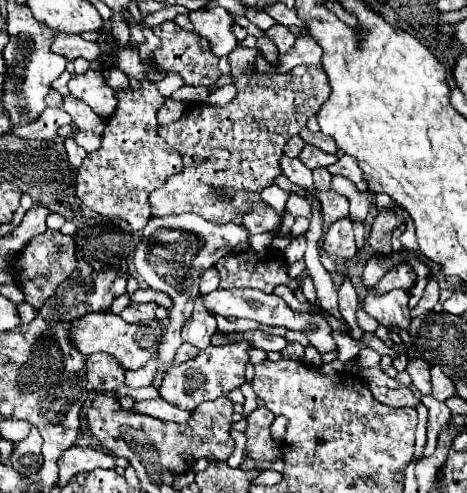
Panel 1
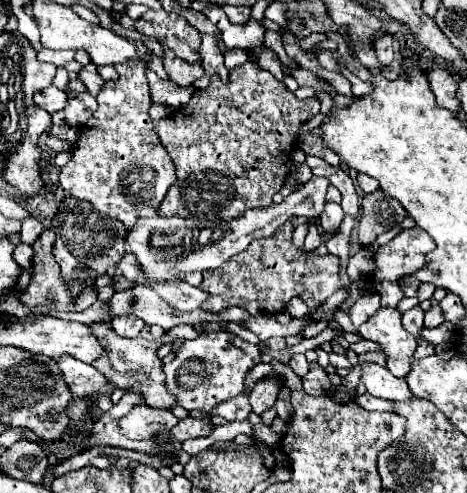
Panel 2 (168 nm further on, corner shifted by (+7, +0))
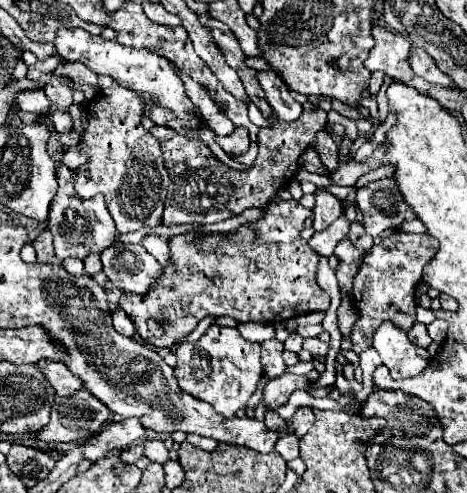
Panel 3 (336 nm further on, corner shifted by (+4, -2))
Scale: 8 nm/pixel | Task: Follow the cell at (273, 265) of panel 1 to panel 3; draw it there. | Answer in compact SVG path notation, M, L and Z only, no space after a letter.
M275 196L265 208L263 216L257 222L247 222L247 226L255 228L255 242L251 244L235 244L231 240L225 240L219 244L219 248L213 254L197 252L195 240L203 232L185 232L179 236L173 236L169 240L169 264L163 268L163 280L147 292L147 296L139 296L133 292L125 292L119 300L119 306L131 316L137 334L141 340L155 348L171 348L177 342L181 342L187 334L191 334L199 320L205 316L231 316L239 322L283 322L291 316L297 318L301 314L327 310L329 308L329 296L319 288L317 284L317 266L319 266L319 254L309 248L309 244L299 236L305 228L305 218L311 216L311 210L301 206L297 200L281 200Z

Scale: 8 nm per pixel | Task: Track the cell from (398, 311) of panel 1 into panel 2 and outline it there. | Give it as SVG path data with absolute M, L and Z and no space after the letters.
M390 306L378 308L378 312L370 316L358 328L358 332L366 340L374 340L382 344L388 358L388 370L394 376L404 378L410 370L410 358L418 344L416 344L416 338L404 330L400 316L402 314L396 308L390 308Z

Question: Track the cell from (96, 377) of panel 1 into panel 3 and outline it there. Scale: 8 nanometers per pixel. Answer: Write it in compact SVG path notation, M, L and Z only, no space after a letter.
M39 360L37 368L45 374L45 378L55 388L55 396L69 396L71 392L77 392L83 388L83 382L77 376L73 376L63 362Z

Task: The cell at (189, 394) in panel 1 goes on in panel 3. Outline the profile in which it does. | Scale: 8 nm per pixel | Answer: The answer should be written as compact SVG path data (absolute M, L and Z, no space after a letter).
M211 324L197 342L183 342L177 346L175 376L183 392L211 404L219 414L233 418L239 408L247 406L247 400L263 376L259 352L261 344L245 340L237 328Z

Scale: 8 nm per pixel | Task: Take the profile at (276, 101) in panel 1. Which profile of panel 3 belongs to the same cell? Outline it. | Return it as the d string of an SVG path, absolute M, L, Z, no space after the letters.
M321 108L311 110L307 112L307 118L299 118L291 124L277 120L277 116L269 118L269 122L273 124L271 128L259 130L259 156L255 160L255 166L247 172L233 170L219 162L199 138L191 140L165 126L153 126L149 132L161 142L163 164L171 176L171 188L167 190L161 224L205 226L237 216L245 208L265 206L277 194L277 190L297 174L299 156L315 142L315 134L325 130L327 112Z

